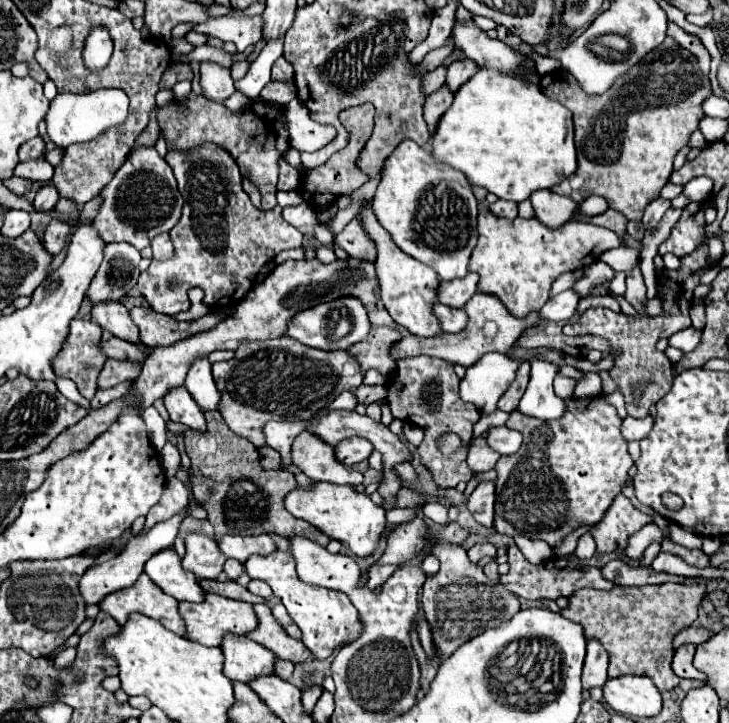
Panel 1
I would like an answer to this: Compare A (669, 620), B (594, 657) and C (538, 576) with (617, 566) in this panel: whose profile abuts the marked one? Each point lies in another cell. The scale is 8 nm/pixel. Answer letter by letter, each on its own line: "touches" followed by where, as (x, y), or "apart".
A: touches (655, 584)
B: apart
C: touches (606, 577)

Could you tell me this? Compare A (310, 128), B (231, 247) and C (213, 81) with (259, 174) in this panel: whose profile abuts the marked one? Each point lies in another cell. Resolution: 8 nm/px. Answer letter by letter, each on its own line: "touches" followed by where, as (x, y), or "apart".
A: touches (287, 127)
B: touches (218, 146)
C: touches (212, 100)

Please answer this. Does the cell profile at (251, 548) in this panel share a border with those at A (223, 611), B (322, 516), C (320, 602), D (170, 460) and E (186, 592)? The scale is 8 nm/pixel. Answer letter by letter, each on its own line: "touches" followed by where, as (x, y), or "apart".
A: apart
B: apart
C: touches (260, 555)
D: apart
E: apart

